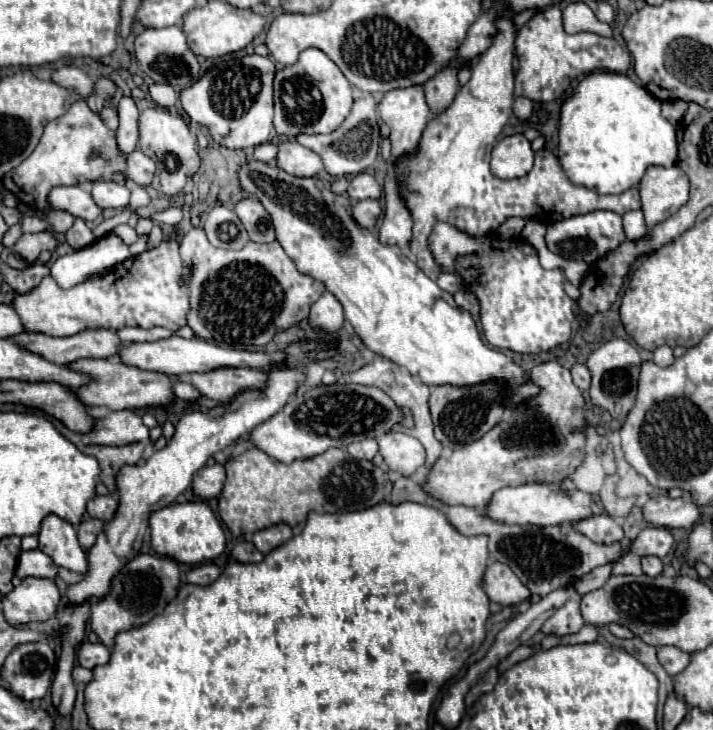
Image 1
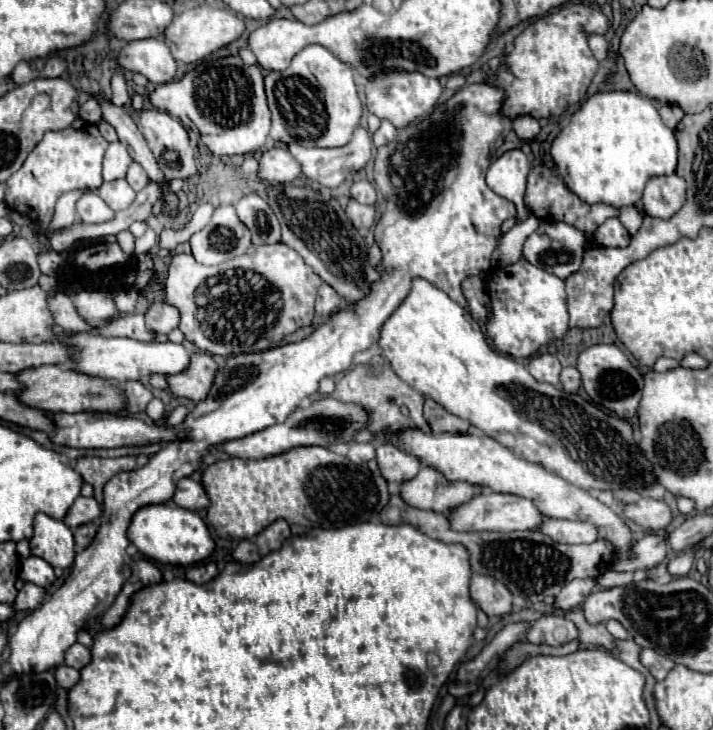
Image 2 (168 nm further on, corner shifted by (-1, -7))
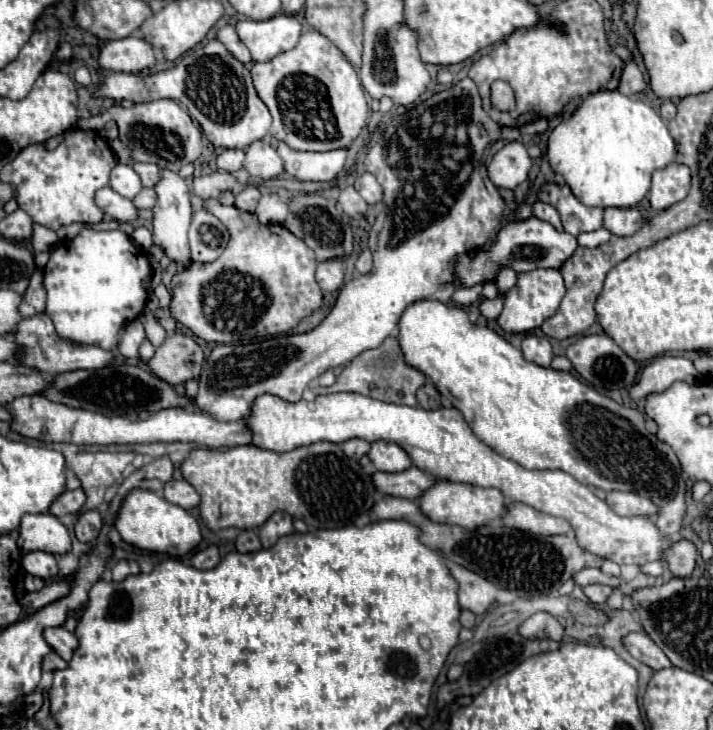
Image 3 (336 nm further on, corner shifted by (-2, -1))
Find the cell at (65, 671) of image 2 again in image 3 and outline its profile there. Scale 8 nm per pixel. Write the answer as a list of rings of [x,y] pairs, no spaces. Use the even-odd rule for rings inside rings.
[[[49,653],[43,659],[43,671],[59,671],[59,669],[67,669],[67,663],[57,653]]]

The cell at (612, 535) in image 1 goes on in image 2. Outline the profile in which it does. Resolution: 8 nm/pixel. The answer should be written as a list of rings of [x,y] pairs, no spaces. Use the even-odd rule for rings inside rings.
[[[544,519],[534,531],[548,535],[558,543],[594,543],[598,541],[598,531],[594,525],[584,521],[566,521],[566,519]]]

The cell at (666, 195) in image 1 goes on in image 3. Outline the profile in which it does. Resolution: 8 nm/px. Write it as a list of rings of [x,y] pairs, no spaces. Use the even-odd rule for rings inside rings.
[[[671,163],[665,169],[655,171],[649,191],[651,207],[655,211],[661,211],[683,201],[689,193],[689,185],[691,185],[691,175],[689,175],[689,167],[685,165]]]

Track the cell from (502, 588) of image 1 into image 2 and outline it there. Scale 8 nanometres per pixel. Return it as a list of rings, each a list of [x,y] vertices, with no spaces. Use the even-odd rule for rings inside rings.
[[[472,575],[470,579],[470,599],[488,617],[502,617],[512,609],[512,595],[488,575]]]

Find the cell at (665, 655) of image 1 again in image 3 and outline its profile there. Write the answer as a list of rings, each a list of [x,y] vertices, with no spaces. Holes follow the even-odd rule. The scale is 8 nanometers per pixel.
[[[629,633],[623,639],[623,643],[635,659],[649,665],[653,671],[659,671],[659,669],[665,669],[665,667],[671,665],[667,655],[645,633]]]

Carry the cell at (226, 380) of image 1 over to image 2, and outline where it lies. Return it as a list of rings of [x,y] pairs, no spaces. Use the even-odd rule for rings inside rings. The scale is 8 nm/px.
[[[192,353],[190,365],[176,375],[166,375],[168,389],[176,397],[202,401],[206,397],[206,391],[210,391],[210,383],[214,381],[218,365],[216,361],[206,353]]]

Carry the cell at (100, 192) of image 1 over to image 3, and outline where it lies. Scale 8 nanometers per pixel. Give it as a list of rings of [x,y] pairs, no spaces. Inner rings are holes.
[[[117,165],[117,167],[111,171],[109,187],[115,189],[119,195],[127,197],[127,199],[133,199],[133,197],[141,191],[143,185],[141,185],[139,175],[133,171],[131,165]]]

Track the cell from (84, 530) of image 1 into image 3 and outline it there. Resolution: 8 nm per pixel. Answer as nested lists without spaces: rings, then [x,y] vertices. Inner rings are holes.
[[[85,511],[79,515],[75,523],[75,537],[81,543],[91,543],[97,539],[101,525],[103,525],[103,517],[99,515],[99,511]]]

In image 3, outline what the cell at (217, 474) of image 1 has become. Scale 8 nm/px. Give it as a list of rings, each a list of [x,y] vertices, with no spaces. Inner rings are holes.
[[[185,479],[179,481],[169,481],[165,485],[165,499],[173,505],[179,505],[183,509],[193,509],[199,505],[199,493],[193,489],[191,483],[187,483]]]

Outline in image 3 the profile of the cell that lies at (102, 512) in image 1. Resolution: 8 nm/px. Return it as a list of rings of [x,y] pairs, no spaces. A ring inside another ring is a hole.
[[[75,489],[75,491],[65,491],[49,509],[51,515],[55,517],[63,517],[63,515],[71,515],[71,513],[77,513],[83,503],[85,503],[87,495],[83,493],[83,489]]]

